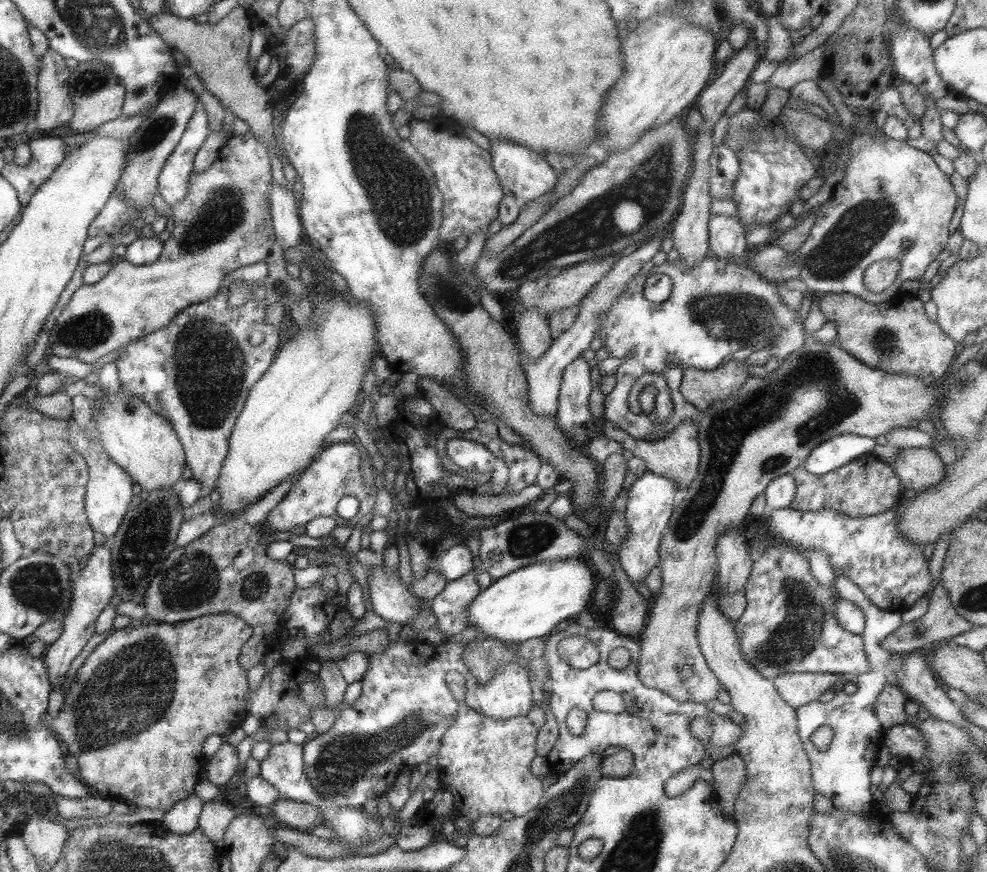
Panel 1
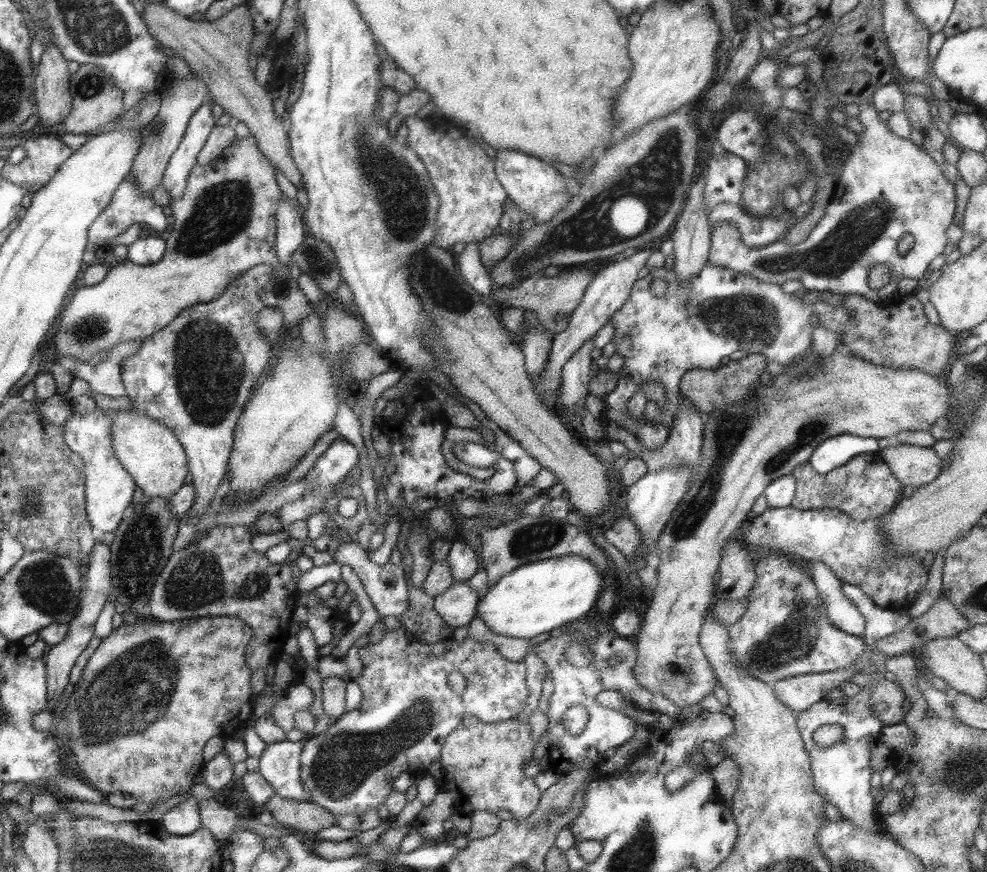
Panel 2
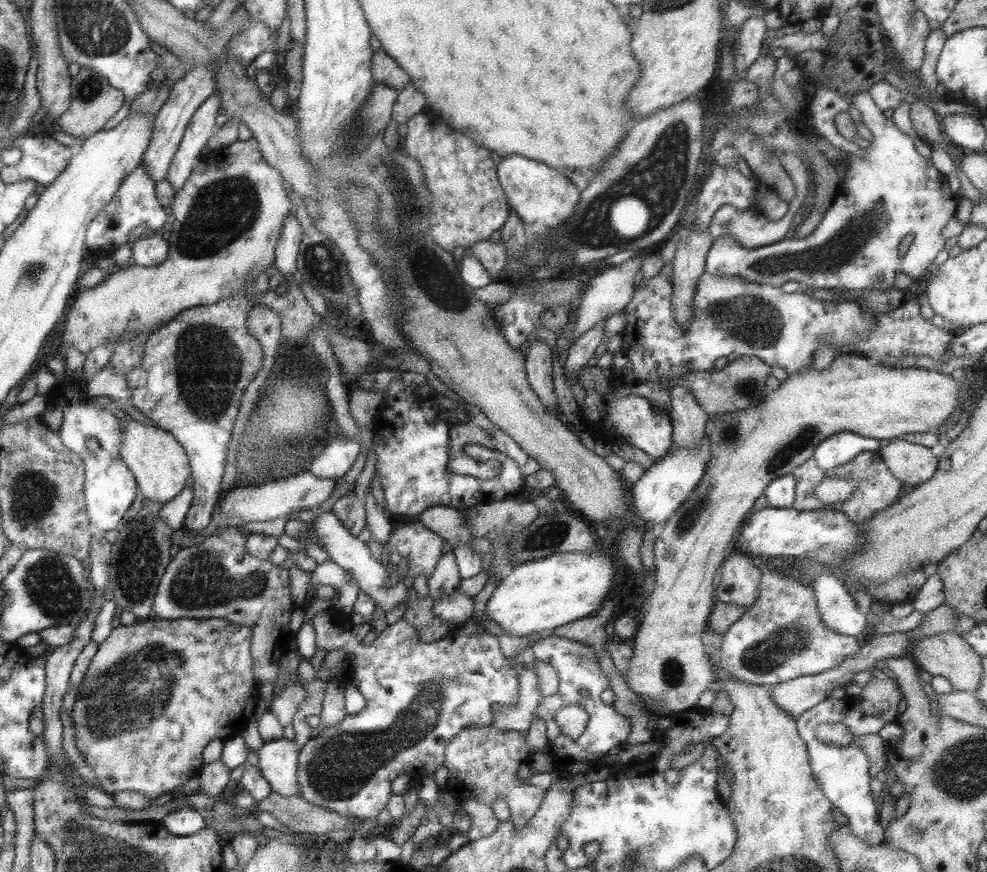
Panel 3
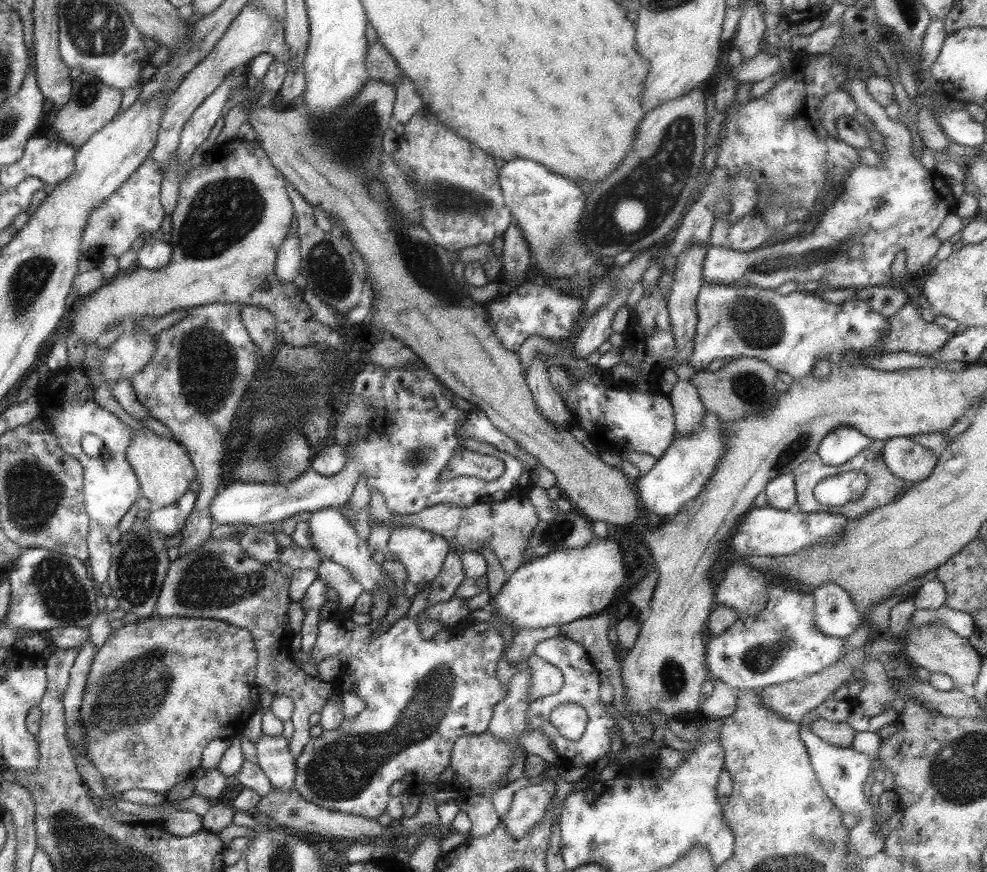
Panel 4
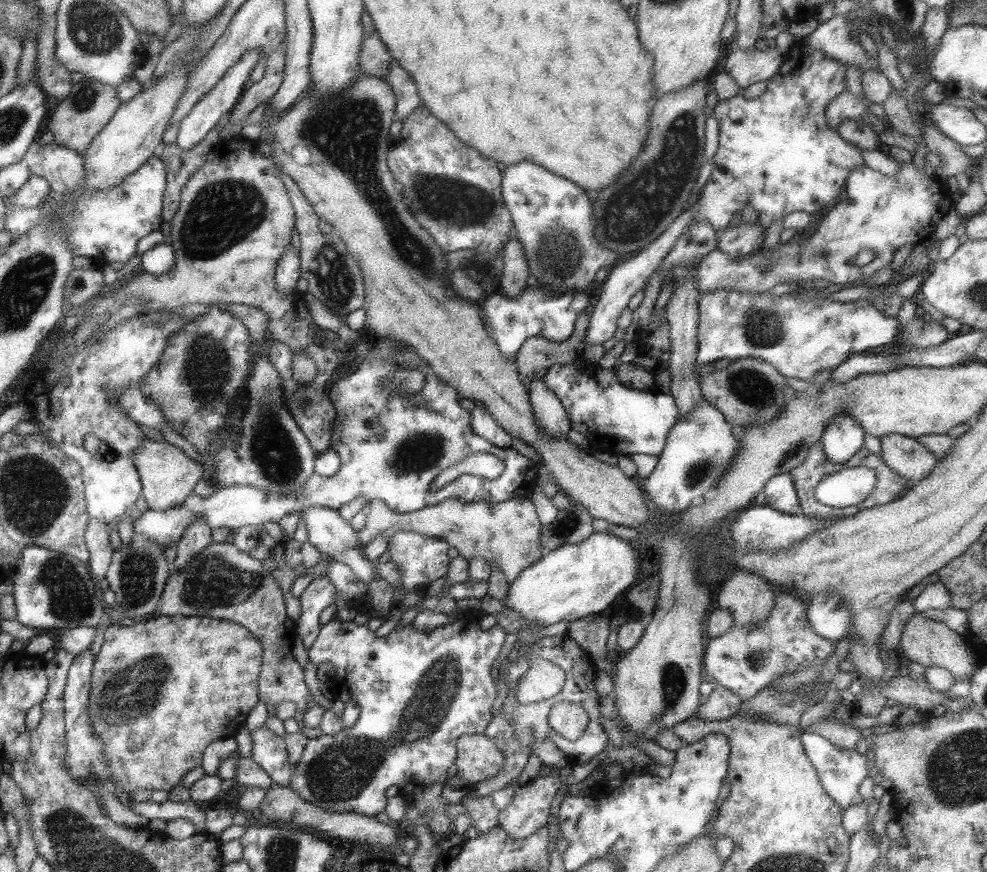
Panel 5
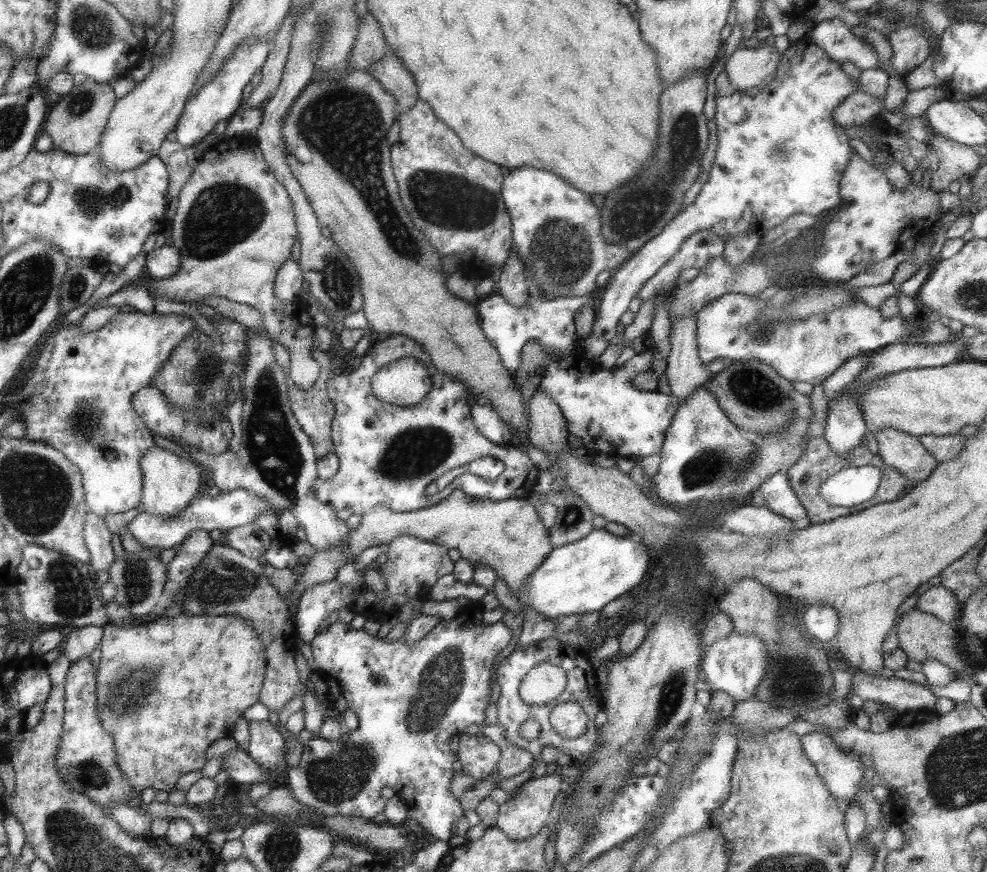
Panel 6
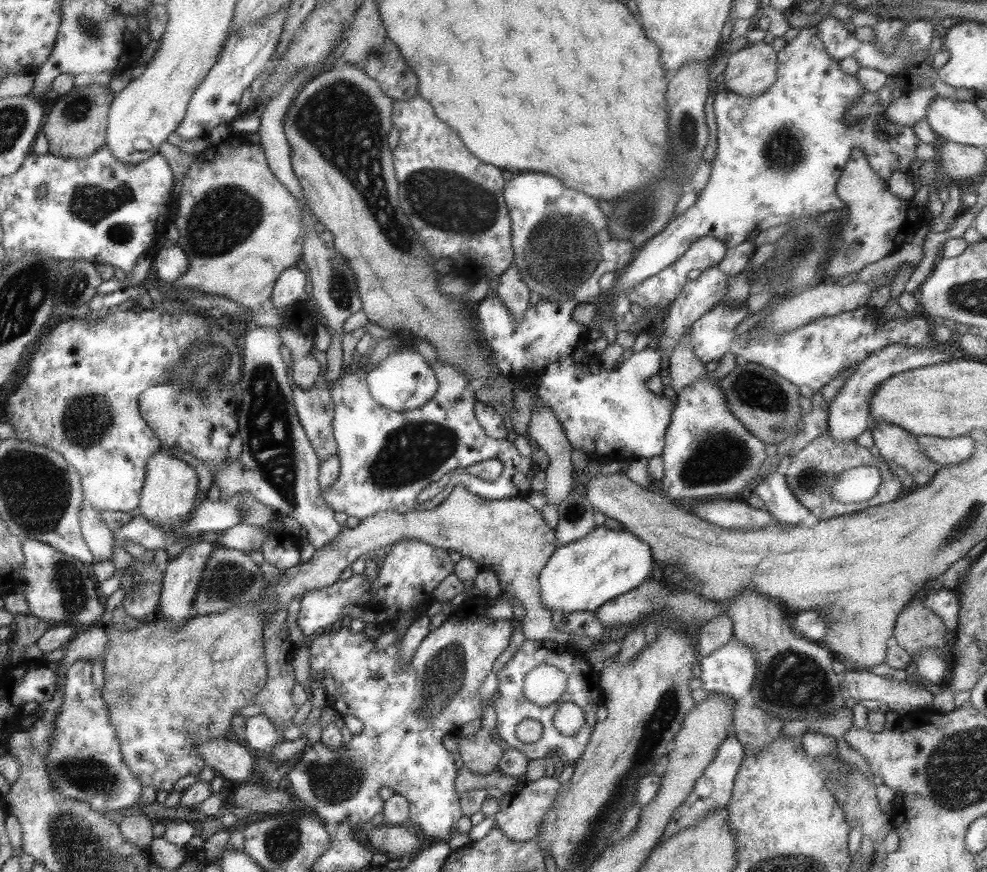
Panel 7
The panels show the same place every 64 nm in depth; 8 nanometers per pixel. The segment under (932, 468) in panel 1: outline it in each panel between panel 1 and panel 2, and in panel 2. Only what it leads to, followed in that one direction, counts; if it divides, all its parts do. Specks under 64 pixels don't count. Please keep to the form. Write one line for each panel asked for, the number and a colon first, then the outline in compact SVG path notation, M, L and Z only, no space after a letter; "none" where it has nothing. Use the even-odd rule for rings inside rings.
2: M897 444L879 450L879 454L903 488L911 486L913 490L919 490L933 482L941 470L941 458L937 458L931 448Z

